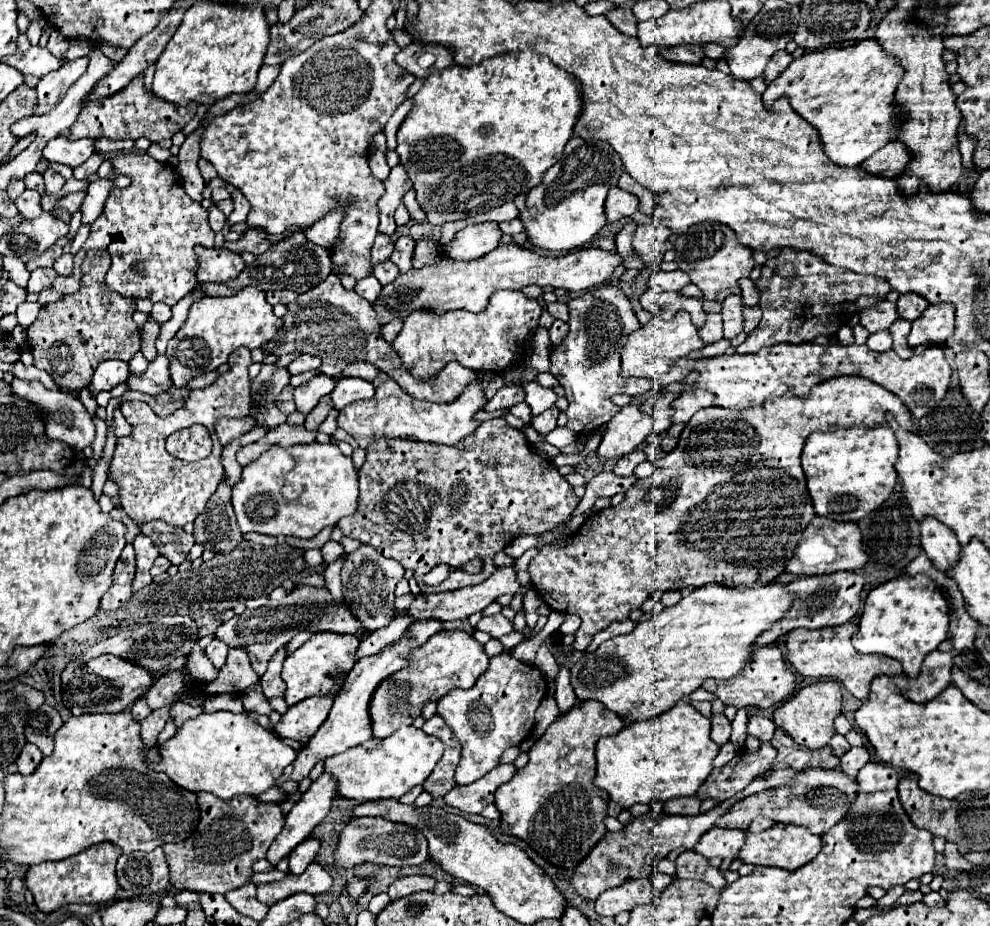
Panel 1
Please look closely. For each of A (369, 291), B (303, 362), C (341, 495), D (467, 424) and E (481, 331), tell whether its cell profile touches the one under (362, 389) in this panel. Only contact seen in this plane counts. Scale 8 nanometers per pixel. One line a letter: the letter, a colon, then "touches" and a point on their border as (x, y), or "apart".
A: apart
B: apart
C: apart
D: touches (360, 399)
E: apart

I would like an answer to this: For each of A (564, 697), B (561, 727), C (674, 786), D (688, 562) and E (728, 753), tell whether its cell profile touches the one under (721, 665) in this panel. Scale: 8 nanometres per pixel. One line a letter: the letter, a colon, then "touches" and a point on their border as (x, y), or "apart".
A: touches (571, 686)
B: touches (606, 708)
C: touches (657, 714)
D: touches (735, 587)
E: apart

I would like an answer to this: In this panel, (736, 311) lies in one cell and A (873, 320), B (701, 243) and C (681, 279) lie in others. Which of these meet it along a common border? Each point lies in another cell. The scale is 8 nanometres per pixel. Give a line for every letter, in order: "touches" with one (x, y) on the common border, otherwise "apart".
A: apart
B: touches (730, 294)
C: apart

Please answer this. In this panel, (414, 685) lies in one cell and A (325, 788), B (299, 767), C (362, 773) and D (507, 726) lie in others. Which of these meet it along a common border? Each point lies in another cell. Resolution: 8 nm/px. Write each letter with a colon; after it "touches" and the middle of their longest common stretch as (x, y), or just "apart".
A: apart
B: touches (392, 675)
C: touches (393, 732)
D: touches (467, 688)

